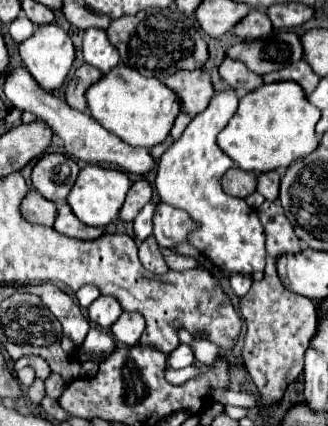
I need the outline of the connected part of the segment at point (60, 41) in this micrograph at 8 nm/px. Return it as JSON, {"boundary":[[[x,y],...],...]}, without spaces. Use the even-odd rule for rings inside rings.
{"boundary":[[[47,23],[37,27],[25,43],[19,43],[19,55],[37,83],[53,91],[67,77],[75,59],[75,47],[67,31],[55,23]]]}

